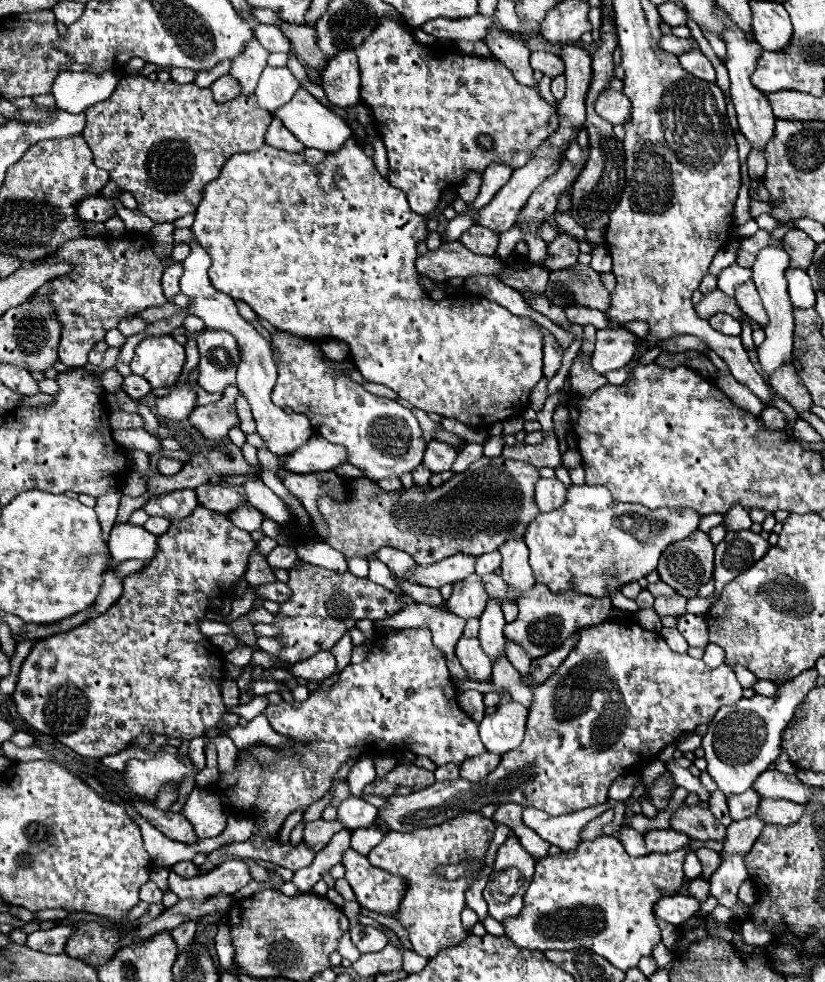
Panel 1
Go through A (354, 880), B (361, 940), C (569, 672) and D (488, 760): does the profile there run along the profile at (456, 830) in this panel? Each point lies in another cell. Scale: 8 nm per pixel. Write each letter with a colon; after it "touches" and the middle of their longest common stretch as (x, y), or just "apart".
A: touches (394, 875)
B: apart
C: touches (434, 825)
D: apart

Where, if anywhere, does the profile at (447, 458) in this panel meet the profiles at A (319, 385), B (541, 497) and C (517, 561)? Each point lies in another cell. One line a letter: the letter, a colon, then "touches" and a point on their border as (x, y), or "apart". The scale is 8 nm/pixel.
A: touches (424, 452)
B: apart
C: apart

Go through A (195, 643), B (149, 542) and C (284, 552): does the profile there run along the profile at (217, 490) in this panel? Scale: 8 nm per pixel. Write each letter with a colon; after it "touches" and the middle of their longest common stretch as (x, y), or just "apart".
A: touches (212, 510)
B: apart
C: apart

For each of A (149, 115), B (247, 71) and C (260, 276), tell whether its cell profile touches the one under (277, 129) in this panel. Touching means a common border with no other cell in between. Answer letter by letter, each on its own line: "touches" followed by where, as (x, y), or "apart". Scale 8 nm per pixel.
A: touches (266, 130)
B: apart
C: touches (284, 149)

